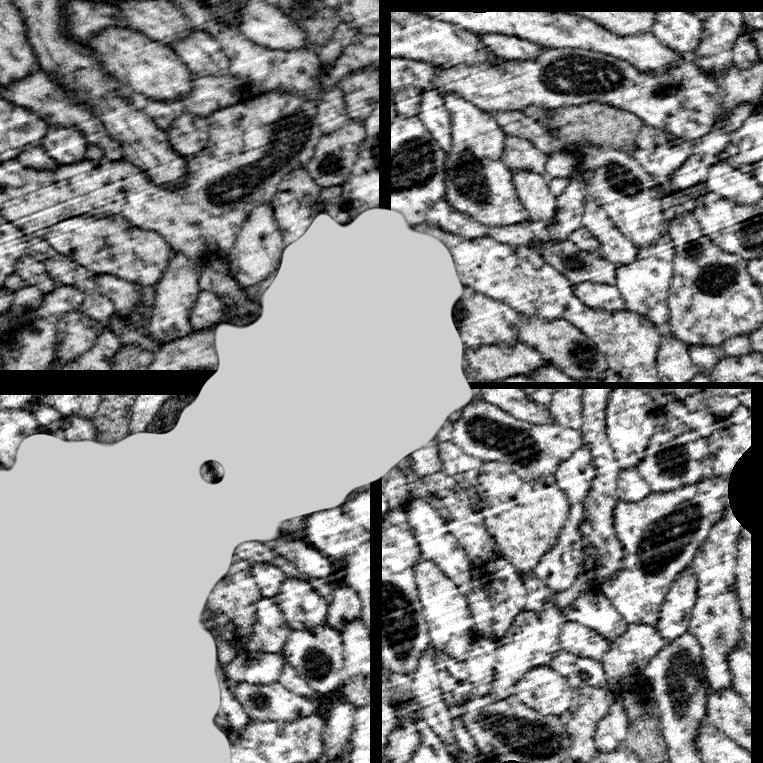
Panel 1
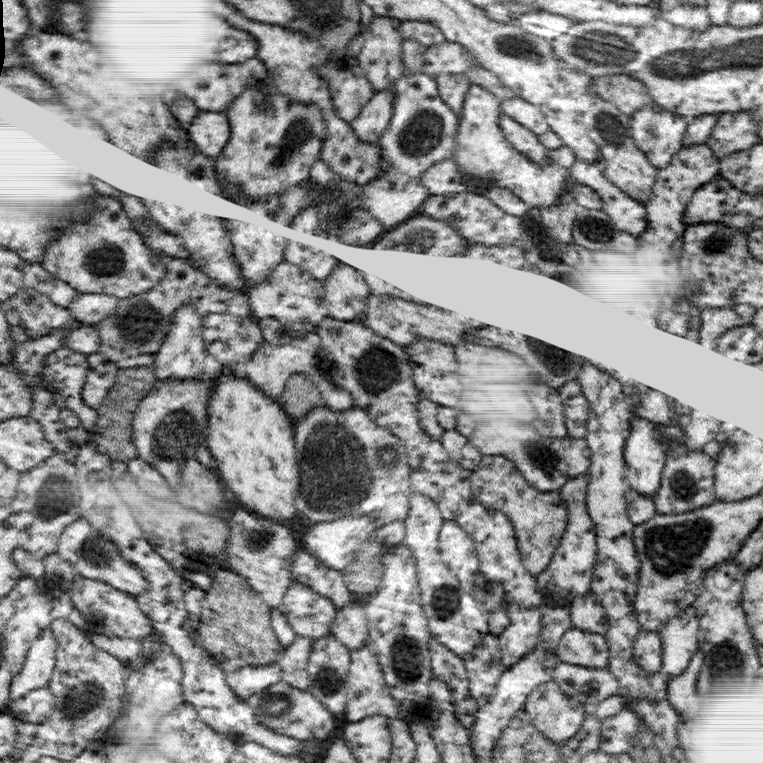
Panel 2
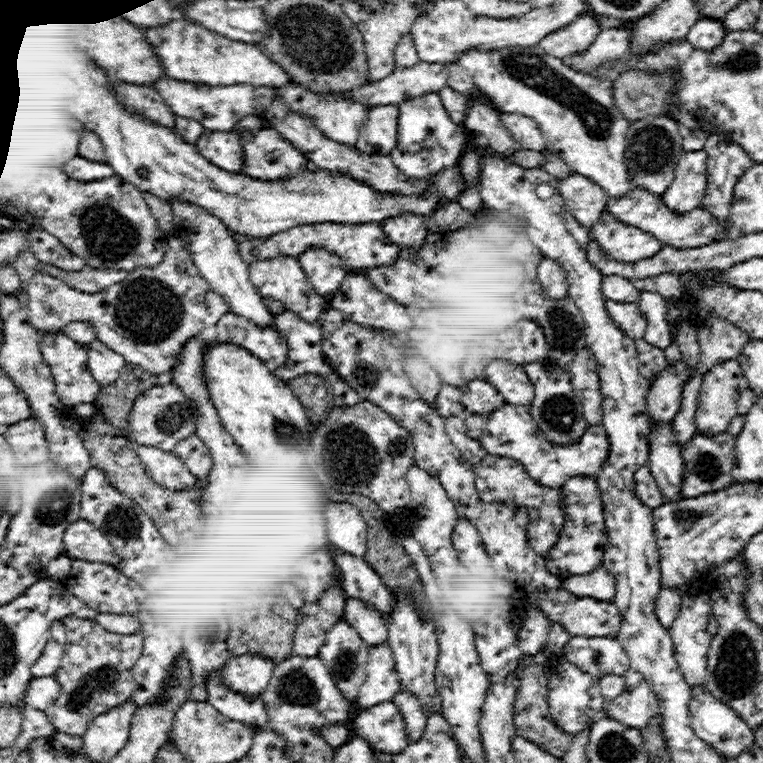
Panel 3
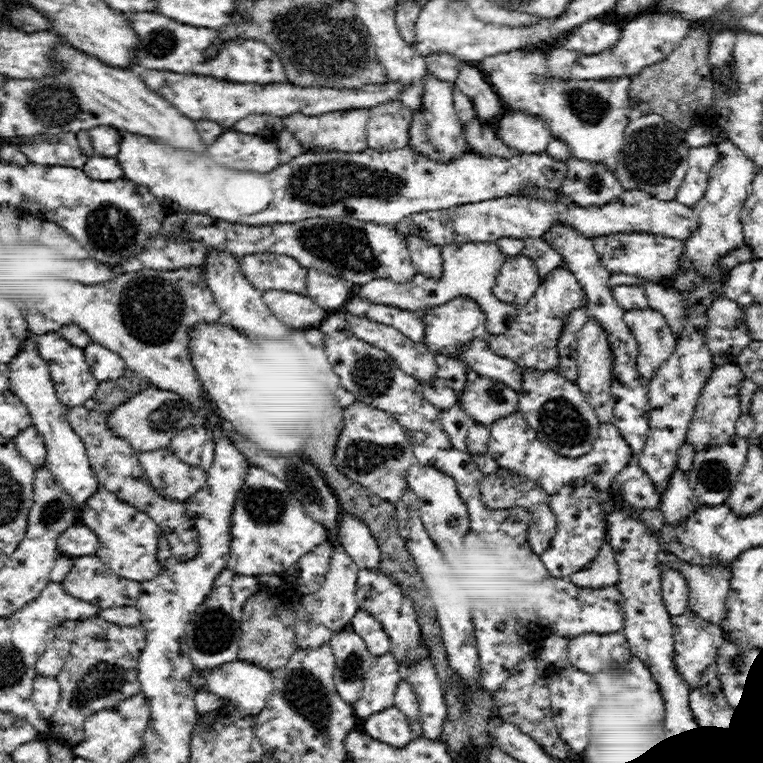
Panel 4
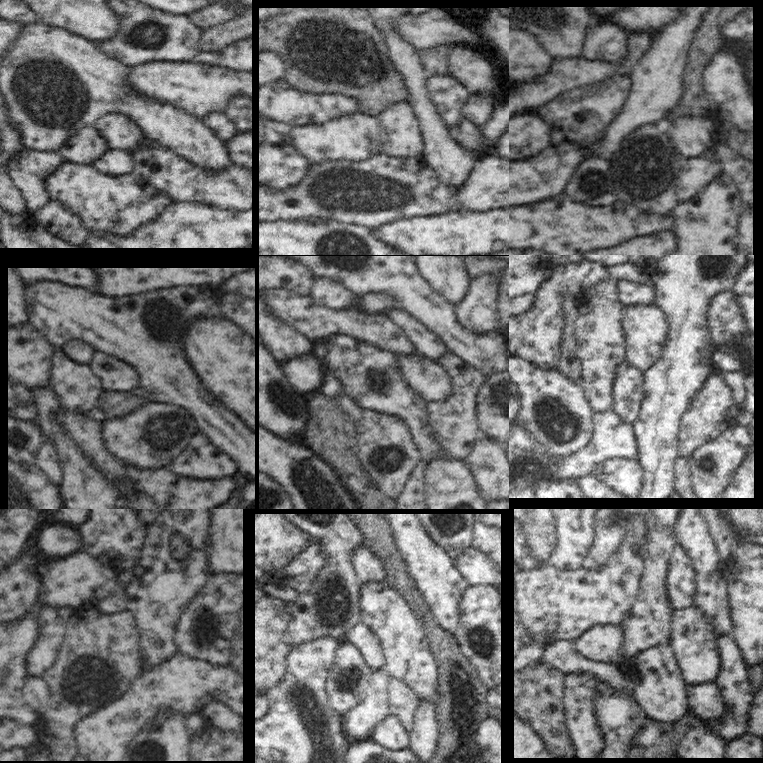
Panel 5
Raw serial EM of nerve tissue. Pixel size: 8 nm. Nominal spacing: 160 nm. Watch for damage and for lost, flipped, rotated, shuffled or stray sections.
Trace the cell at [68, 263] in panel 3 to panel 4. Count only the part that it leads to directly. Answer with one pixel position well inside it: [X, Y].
[52, 236]

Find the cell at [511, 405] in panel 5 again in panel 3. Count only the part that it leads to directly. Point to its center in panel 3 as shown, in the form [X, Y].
[479, 397]

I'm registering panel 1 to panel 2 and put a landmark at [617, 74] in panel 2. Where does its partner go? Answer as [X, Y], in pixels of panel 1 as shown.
[620, 98]

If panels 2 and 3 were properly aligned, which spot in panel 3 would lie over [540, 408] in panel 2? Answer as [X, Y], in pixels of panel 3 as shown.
[547, 393]

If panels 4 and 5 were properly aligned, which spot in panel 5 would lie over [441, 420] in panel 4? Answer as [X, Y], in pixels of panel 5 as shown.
[445, 422]

